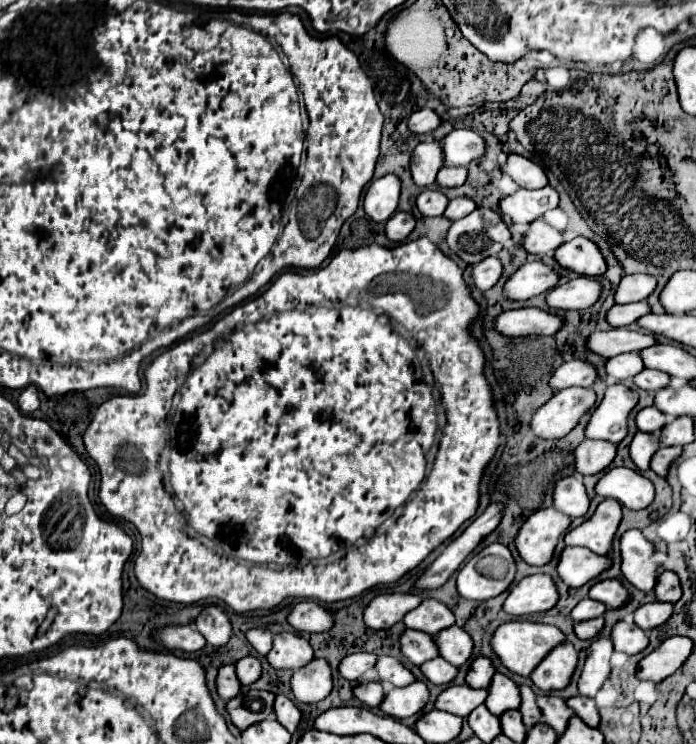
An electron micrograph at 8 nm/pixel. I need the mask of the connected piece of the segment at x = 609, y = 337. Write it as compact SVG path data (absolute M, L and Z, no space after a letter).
M609 329L609 331L593 331L585 347L601 357L615 357L621 353L631 353L631 351L641 351L645 347L655 345L655 337L649 333L637 333L629 329Z

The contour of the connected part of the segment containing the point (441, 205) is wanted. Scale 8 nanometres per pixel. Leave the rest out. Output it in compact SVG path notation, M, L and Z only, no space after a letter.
M425 189L419 197L417 197L417 209L421 215L425 217L435 217L435 215L443 215L445 207L447 207L447 197L437 191L437 189Z

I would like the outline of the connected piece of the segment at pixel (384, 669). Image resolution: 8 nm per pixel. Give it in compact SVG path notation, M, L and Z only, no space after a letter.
M379 657L377 663L375 663L375 669L379 673L381 683L391 683L395 687L405 687L405 685L415 681L413 673L393 657Z

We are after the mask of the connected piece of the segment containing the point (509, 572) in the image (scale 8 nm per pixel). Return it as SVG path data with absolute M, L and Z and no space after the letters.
M491 543L477 557L477 565L463 563L457 573L459 595L473 601L487 601L509 589L515 575L511 551L501 543Z

